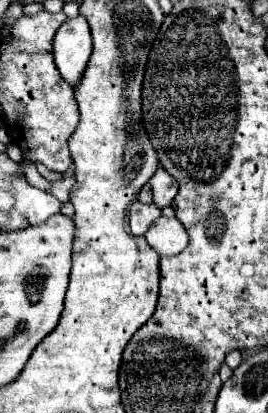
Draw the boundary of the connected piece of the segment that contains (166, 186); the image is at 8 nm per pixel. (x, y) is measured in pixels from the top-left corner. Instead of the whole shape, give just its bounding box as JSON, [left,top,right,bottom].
[150,166,178,208]

